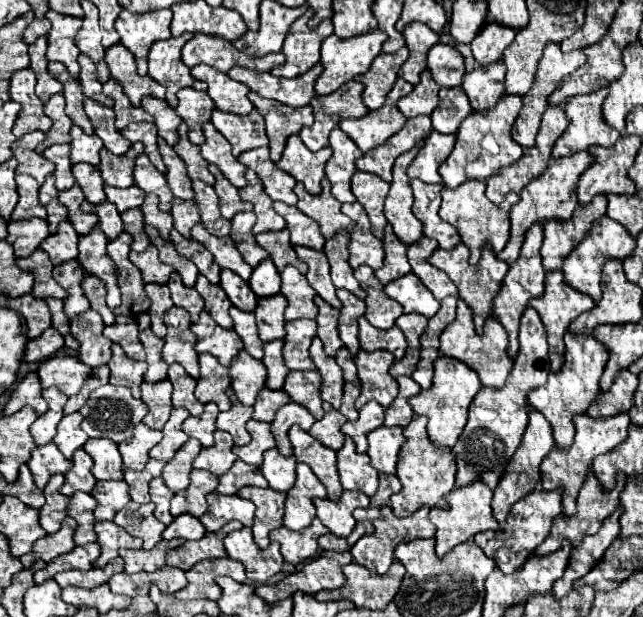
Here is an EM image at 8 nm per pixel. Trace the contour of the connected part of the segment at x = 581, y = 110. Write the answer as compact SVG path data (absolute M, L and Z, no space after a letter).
M605 87L593 93L583 93L581 97L569 97L569 101L565 101L565 113L571 123L553 147L555 159L589 149L589 145L611 147L619 139L621 133L617 133L617 129L609 129L601 113L607 91L609 89Z

